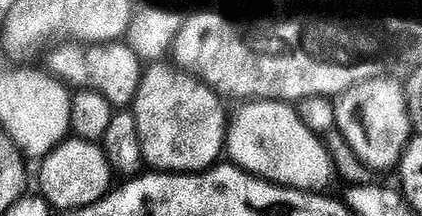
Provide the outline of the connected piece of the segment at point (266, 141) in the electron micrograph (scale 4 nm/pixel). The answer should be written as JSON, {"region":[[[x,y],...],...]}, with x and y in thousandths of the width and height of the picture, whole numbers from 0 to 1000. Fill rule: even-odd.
{"region":[[[600,463],[571,481],[536,597],[533,694],[557,769],[635,843],[694,880],[758,894],[791,829],[791,745],[756,630],[716,574],[709,509],[685,472]]]}

